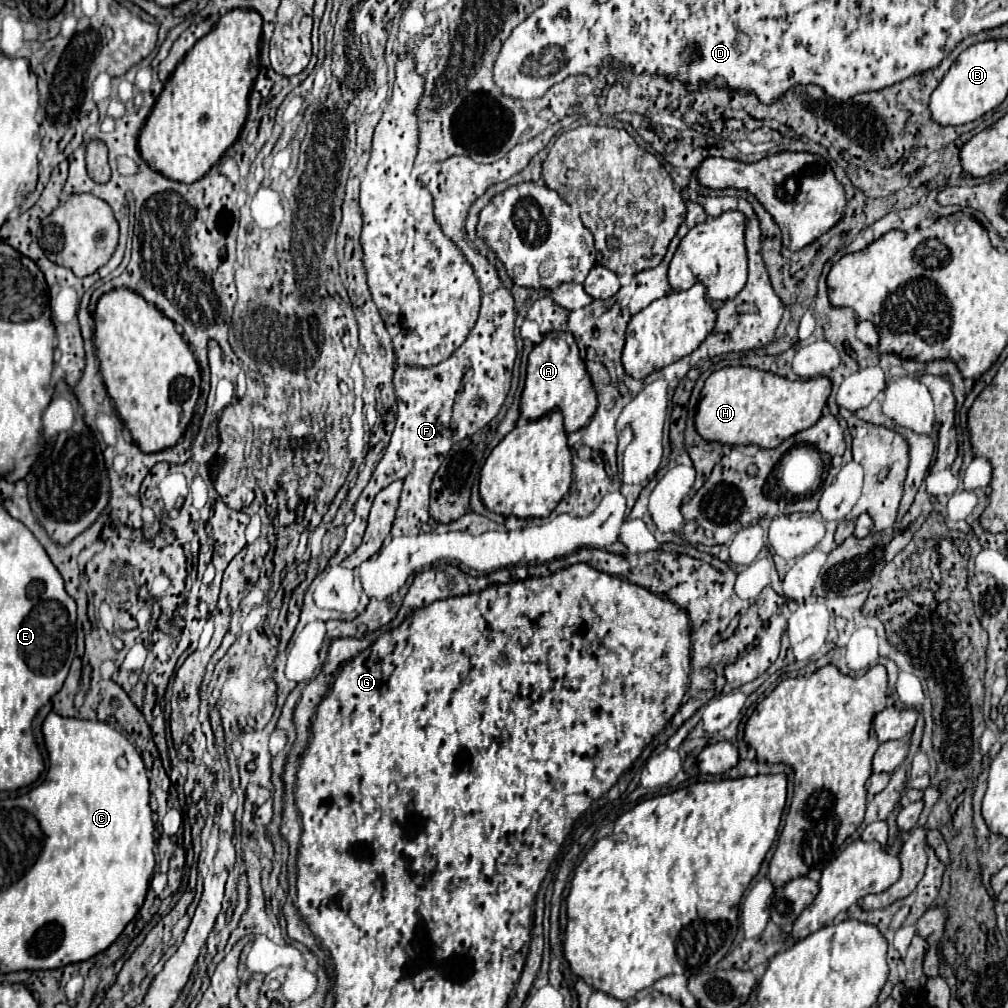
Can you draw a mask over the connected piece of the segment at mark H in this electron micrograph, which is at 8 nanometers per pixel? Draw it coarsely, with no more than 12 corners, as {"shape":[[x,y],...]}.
{"shape":[[826,377],[706,379],[706,441],[774,449],[820,419]]}

